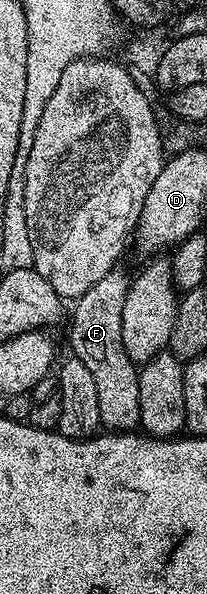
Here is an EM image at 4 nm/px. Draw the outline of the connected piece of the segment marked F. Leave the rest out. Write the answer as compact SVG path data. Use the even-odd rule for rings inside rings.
M122 269L105 273L97 285L85 289L81 298L74 300L75 312L71 315L71 351L74 358L79 359L89 368L93 381L97 381L97 405L101 405L100 424L111 433L131 433L139 427L141 417L141 389L139 388L139 367L125 353L125 345L121 341L121 309L125 305L125 297L131 288L132 276L126 275Z

